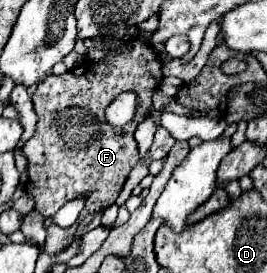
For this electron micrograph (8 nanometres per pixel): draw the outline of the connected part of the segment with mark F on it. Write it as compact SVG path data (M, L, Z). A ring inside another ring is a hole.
M101 37L99 39L99 49L105 51L105 57L99 63L87 63L87 65L79 65L75 69L65 71L63 75L47 75L33 93L33 107L37 113L37 129L33 133L33 137L29 141L25 141L25 145L21 147L21 153L27 157L29 161L29 181L27 181L27 193L35 199L35 209L43 215L43 217L53 217L65 203L85 195L85 207L81 211L81 219L89 213L95 211L103 211L109 205L113 205L123 189L125 179L129 177L131 169L137 165L139 161L139 151L137 151L137 141L135 141L135 129L137 125L147 117L147 113L151 111L151 103L153 103L153 95L157 91L157 87L162 82L161 55L147 45L145 41L141 41L139 37L129 41L121 41L121 45L117 49L111 49L109 43L113 39L109 37ZM121 91L135 91L141 97L141 105L137 111L137 117L125 125L123 129L119 127L107 127L105 123L105 107L109 105L109 101L119 95Z

